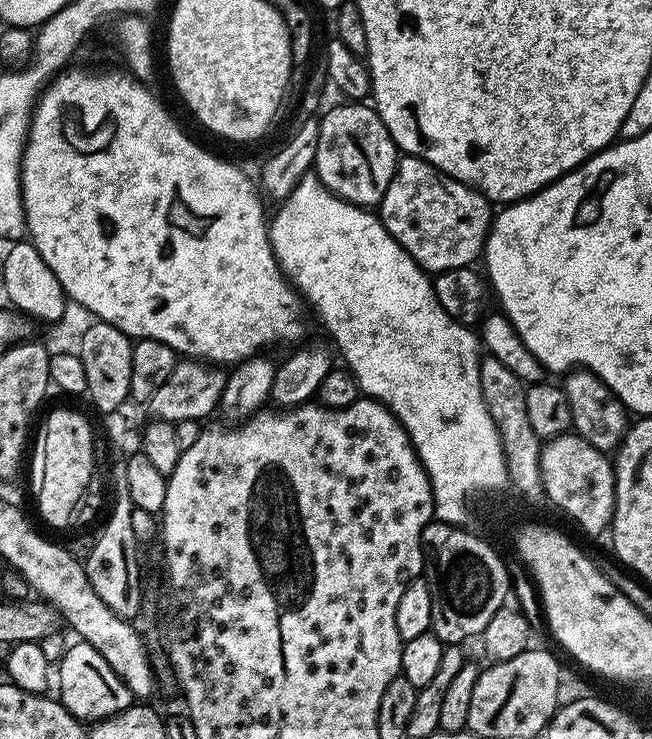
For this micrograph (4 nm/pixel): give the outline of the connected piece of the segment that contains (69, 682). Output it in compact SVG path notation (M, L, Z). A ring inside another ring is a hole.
M83 642L69 643L58 661L60 668L60 693L58 699L66 706L70 715L81 722L104 720L108 716L126 710L134 702L132 691L110 670L110 662L94 650L94 646Z

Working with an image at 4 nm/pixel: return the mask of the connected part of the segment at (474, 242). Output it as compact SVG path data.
M404 154L397 159L390 186L386 186L386 194L379 202L378 215L417 266L429 274L439 274L456 272L481 259L494 208L475 188L467 188L417 156Z

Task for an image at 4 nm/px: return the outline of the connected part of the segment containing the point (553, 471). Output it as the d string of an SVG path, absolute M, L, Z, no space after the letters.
M565 434L543 441L540 469L547 503L561 508L578 527L590 535L607 533L616 508L616 469L613 461L581 436Z

